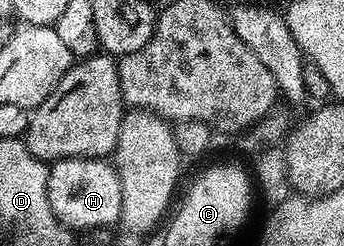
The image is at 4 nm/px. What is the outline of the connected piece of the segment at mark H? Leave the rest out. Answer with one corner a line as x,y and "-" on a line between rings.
77,156
53,161
47,174
47,196
52,214
71,230
110,228
117,225
122,214
120,178
109,159
93,160

